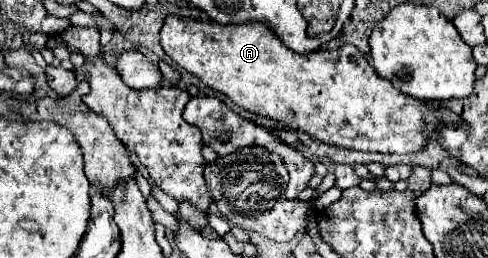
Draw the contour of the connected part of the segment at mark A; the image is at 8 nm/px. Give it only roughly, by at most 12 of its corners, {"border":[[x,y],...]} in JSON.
{"border":[[167,16],[161,46],[237,106],[331,146],[415,154],[457,114],[353,44]]}

